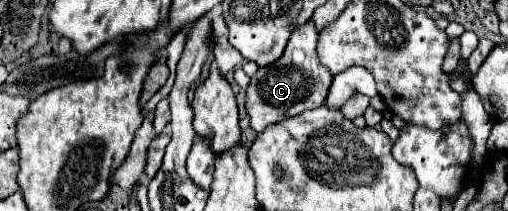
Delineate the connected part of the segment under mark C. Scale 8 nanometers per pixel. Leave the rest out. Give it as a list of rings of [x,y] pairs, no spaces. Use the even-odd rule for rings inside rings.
[[[308,21],[302,27],[296,27],[282,59],[278,59],[268,67],[260,67],[258,73],[252,77],[250,87],[246,91],[246,109],[254,131],[260,133],[272,123],[278,123],[290,115],[298,115],[300,111],[320,107],[324,103],[328,95],[328,87],[332,83],[332,75],[330,71],[326,71],[326,67],[320,65],[316,55],[316,43],[318,43],[318,33],[312,21]],[[292,69],[296,69],[300,75],[296,75]]]

